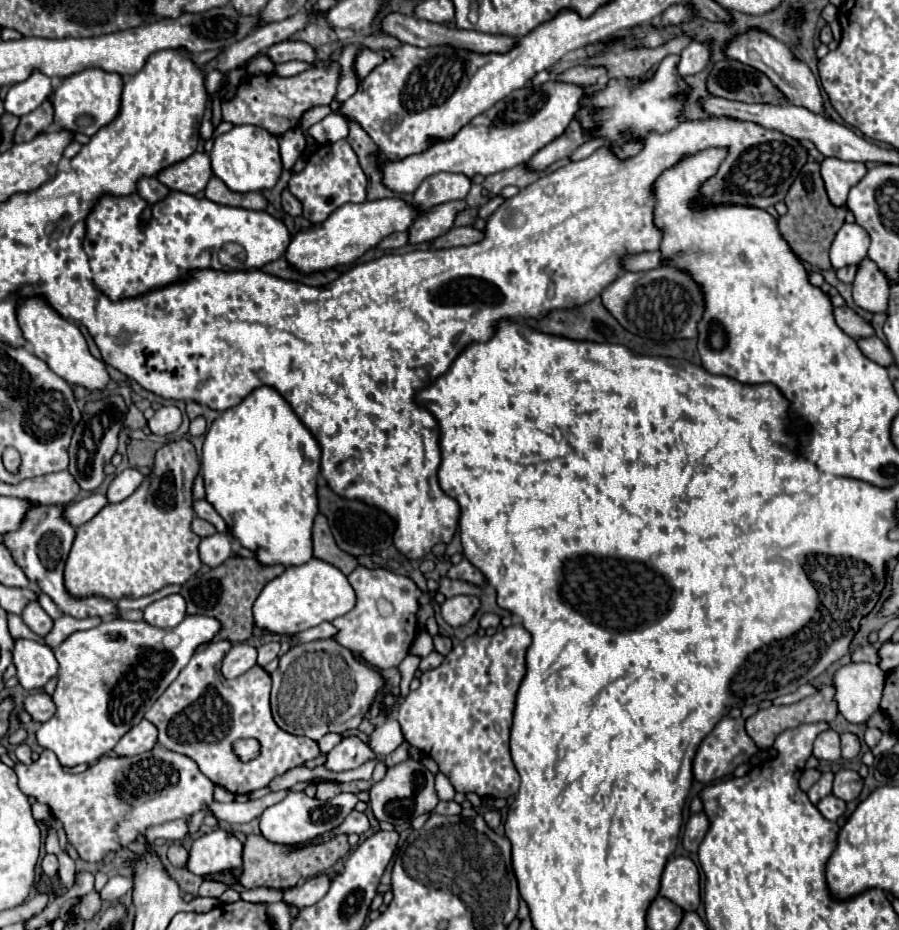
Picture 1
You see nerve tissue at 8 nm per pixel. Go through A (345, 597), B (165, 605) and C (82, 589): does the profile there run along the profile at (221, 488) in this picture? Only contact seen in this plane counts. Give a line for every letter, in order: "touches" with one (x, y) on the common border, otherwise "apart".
A: touches (301, 563)
B: apart
C: touches (200, 465)

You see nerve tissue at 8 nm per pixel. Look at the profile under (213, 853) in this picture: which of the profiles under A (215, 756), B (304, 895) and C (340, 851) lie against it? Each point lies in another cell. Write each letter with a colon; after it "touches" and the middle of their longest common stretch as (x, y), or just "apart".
A: apart
B: apart
C: touches (241, 857)

